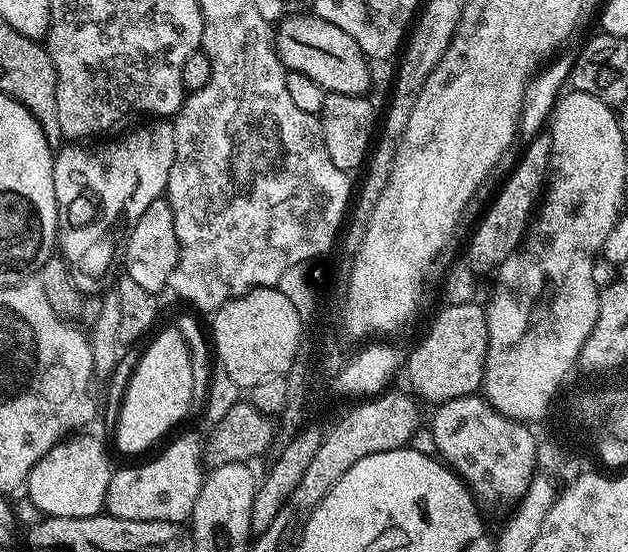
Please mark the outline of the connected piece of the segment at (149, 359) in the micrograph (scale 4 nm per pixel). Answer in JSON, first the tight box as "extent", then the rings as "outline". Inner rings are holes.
{"extent":[114,329,192,454],"outline":[[[178,329],[160,330],[149,339],[150,347],[143,352],[122,398],[122,411],[118,414],[118,431],[114,438],[126,454],[138,454],[153,442],[161,443],[167,437],[165,434],[185,414],[191,413],[192,360],[188,356],[188,348]]]}

